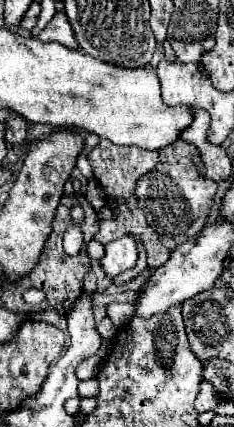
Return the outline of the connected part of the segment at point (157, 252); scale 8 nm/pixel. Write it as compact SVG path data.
M100 139L100 143L88 153L88 161L94 169L94 177L100 183L100 187L106 193L108 207L112 209L112 219L110 221L100 221L100 229L94 235L96 241L100 243L110 243L118 237L130 235L138 241L144 243L146 257L148 257L148 267L154 271L156 267L162 267L168 261L170 251L160 243L158 235L154 235L152 227L146 223L144 211L138 207L138 195L136 195L136 181L146 175L148 171L154 169L158 163L158 151L146 151L140 147L118 147L110 143L108 139Z

